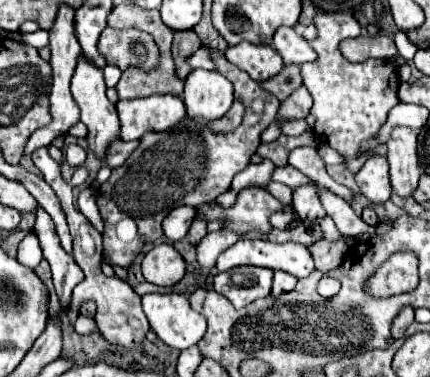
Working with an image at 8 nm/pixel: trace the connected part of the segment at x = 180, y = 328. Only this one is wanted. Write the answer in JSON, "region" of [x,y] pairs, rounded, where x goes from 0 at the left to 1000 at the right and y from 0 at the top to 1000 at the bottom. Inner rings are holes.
{"region":[[[337,780],[333,828],[370,902],[412,928],[458,912],[481,875],[477,844],[444,822],[430,780]]]}

